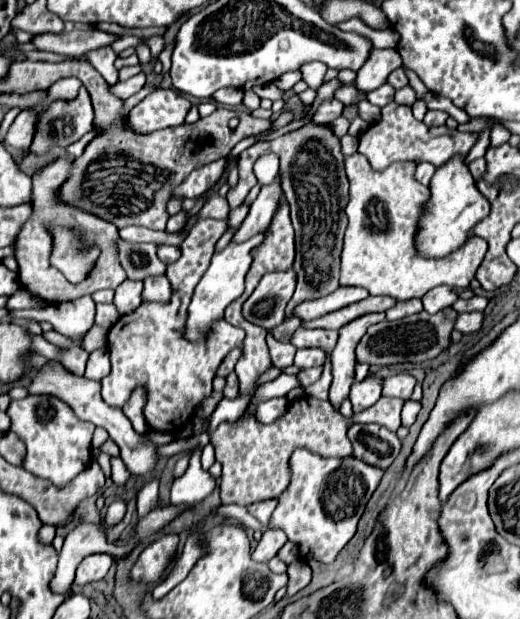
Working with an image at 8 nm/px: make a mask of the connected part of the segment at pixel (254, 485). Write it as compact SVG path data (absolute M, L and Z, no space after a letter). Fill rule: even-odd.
M305 395L291 401L287 411L271 425L263 427L263 423L259 423L257 417L249 413L243 413L233 423L221 423L215 431L209 433L209 441L215 447L215 459L223 467L219 483L221 503L223 505L235 503L247 507L257 501L279 497L287 487L289 479L287 461L295 449L303 447L323 457L341 457L341 459L349 457L353 453L351 441L347 437L349 427L355 423L377 423L381 427L387 427L389 431L397 431L401 425L399 413L403 403L405 403L403 399L381 397L373 407L365 409L363 413L353 413L353 417L347 419L329 401Z

